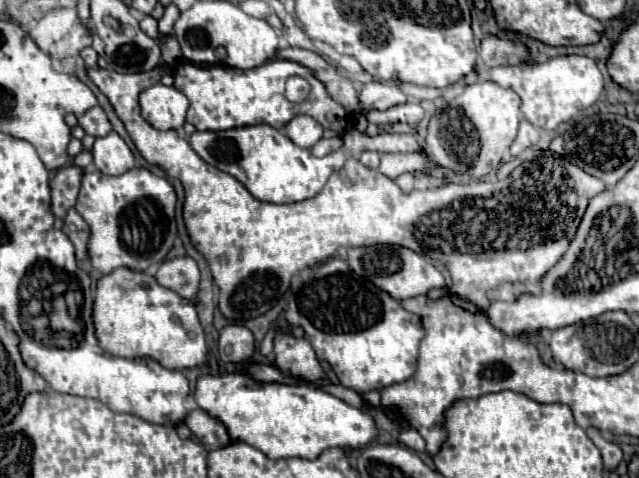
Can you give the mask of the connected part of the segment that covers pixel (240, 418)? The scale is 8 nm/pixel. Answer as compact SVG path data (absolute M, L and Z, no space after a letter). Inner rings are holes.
M246 373L202 375L196 381L194 401L226 427L232 441L244 441L270 459L316 459L328 447L356 449L376 437L368 413L310 385L262 383Z

